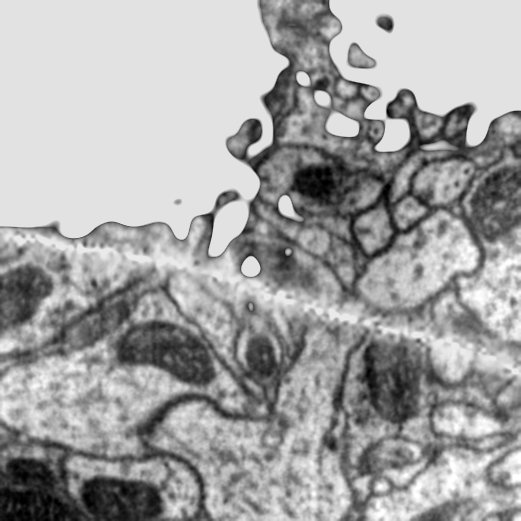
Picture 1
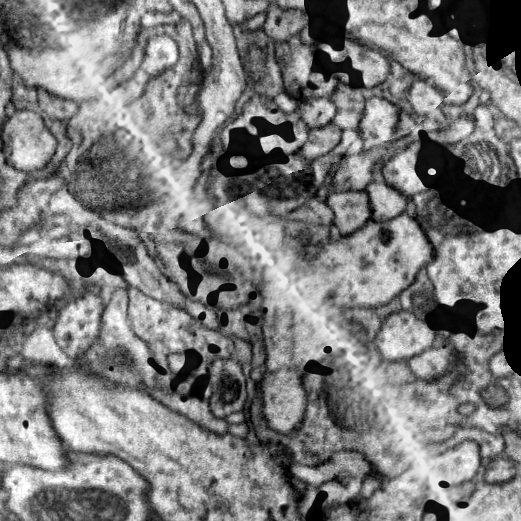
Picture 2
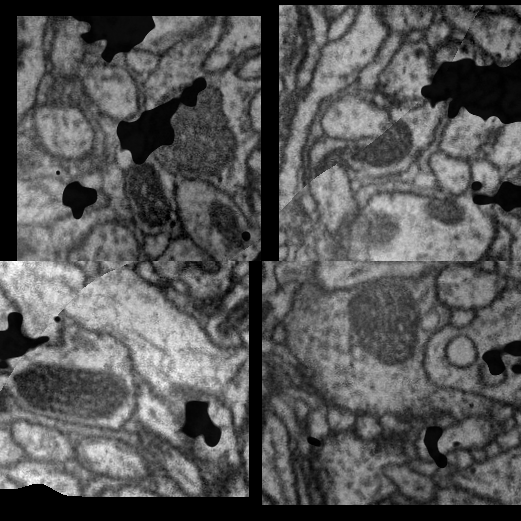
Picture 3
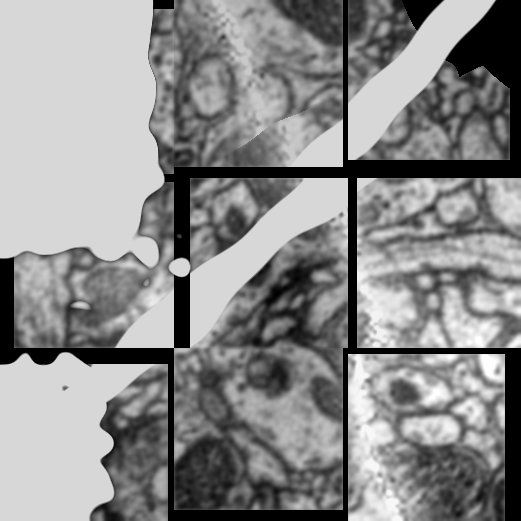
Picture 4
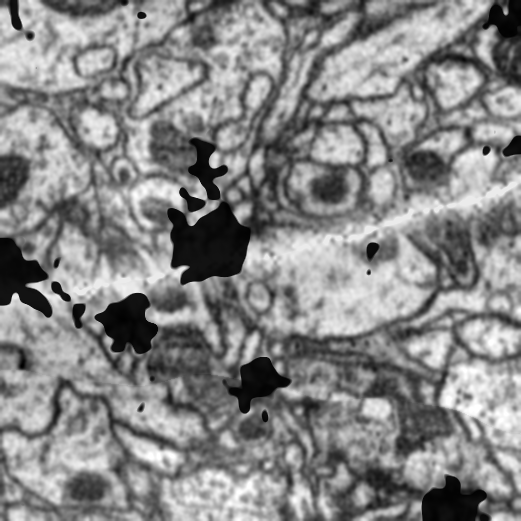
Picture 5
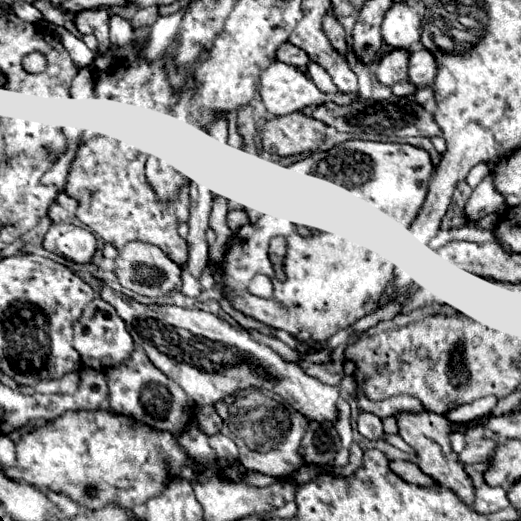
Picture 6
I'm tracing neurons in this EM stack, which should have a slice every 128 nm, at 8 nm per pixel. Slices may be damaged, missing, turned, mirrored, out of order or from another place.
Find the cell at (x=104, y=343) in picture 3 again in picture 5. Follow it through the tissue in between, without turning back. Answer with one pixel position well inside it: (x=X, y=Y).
(x=78, y=463)

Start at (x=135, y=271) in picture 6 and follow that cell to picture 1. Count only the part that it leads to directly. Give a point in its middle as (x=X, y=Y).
(x=272, y=274)

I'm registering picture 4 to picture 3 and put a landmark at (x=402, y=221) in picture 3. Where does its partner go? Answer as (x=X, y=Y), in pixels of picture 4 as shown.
(x=301, y=390)

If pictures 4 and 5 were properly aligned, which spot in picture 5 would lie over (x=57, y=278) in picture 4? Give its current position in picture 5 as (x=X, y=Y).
(x=170, y=390)

